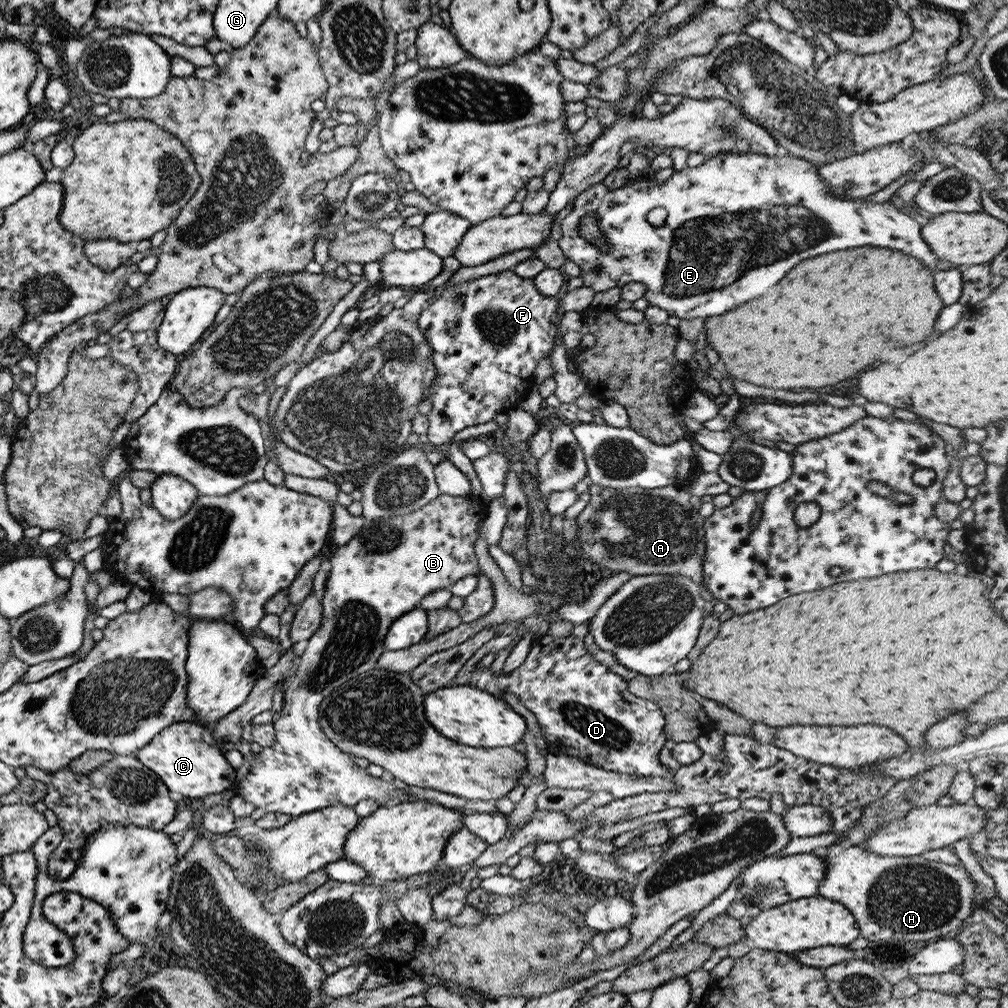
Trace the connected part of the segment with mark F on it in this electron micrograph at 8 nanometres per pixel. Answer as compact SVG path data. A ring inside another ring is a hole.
M506 270L498 273L493 273L488 276L482 276L478 279L464 281L462 283L454 283L454 285L444 286L435 296L427 303L427 306L422 309L420 317L418 317L418 326L422 330L429 346L432 348L432 360L436 366L436 377L432 383L432 395L430 395L430 402L432 403L432 410L428 415L430 426L427 432L429 442L432 444L446 444L452 441L452 438L468 428L468 426L478 426L478 424L486 424L493 420L498 413L510 412L512 409L519 407L522 399L525 398L528 392L535 384L533 372L538 366L542 358L548 358L557 338L562 334L558 323L560 316L558 315L558 297L544 296L540 294L538 288L534 284L534 280L517 276L512 270Z

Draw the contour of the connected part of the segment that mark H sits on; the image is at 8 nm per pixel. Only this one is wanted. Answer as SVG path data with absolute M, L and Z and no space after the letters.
M845 843L832 844L816 852L826 861L826 878L820 884L818 895L840 902L848 908L859 926L860 935L866 940L920 942L949 937L959 932L962 922L968 920L970 914L980 907L976 905L976 898L983 889L976 884L963 864L951 865L925 859L923 856L878 856L864 850L862 845Z

